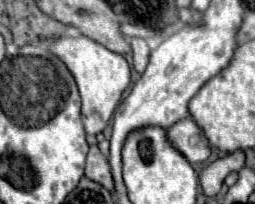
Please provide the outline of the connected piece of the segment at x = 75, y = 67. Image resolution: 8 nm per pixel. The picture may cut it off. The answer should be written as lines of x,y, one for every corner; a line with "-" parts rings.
58,36
52,40
50,50
66,64
66,68
72,72
72,76
76,80
76,86
78,86
80,98
82,98
82,122
84,122
86,134
96,136
96,134
104,132
116,106
122,100
124,90
130,84
128,62
124,60
124,56
110,52
108,48
104,48
102,44
98,44
86,36
78,36
78,38

